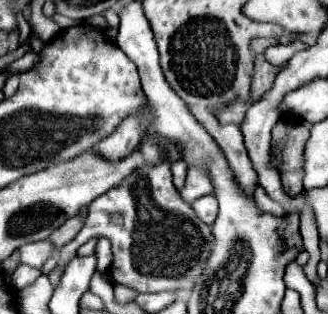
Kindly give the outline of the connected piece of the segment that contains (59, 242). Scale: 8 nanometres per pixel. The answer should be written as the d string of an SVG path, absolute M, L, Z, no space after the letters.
M86 214L77 215L75 219L67 219L67 223L63 223L63 227L59 227L57 231L53 231L51 241L57 249L61 249L65 243L69 243L77 233L82 229L86 219Z

